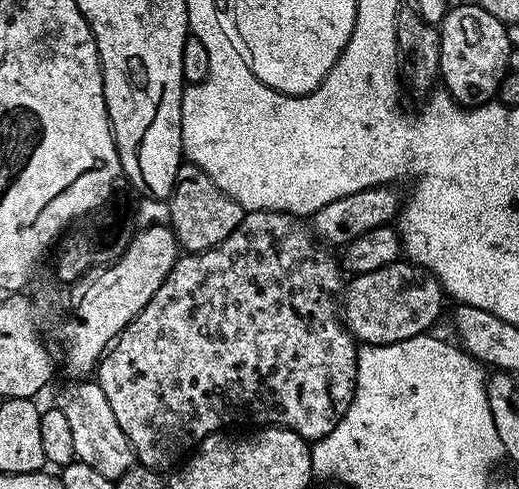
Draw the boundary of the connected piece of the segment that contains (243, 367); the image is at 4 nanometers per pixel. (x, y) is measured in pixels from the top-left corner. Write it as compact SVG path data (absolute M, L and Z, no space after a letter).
M248 211L244 214L242 225L233 229L233 233L221 245L208 251L184 254L175 262L161 289L157 289L149 305L145 305L138 317L119 334L107 354L99 360L97 368L97 382L108 398L118 425L134 447L136 460L142 466L160 473L170 472L203 439L222 432L225 429L222 427L227 427L230 423L256 423L254 426L259 429L268 425L288 427L308 441L324 439L337 426L355 396L359 355L357 340L344 326L345 319L341 314L341 300L345 295L345 271L340 260L336 256L334 259L330 253L332 254L302 218L286 215L283 211Z

